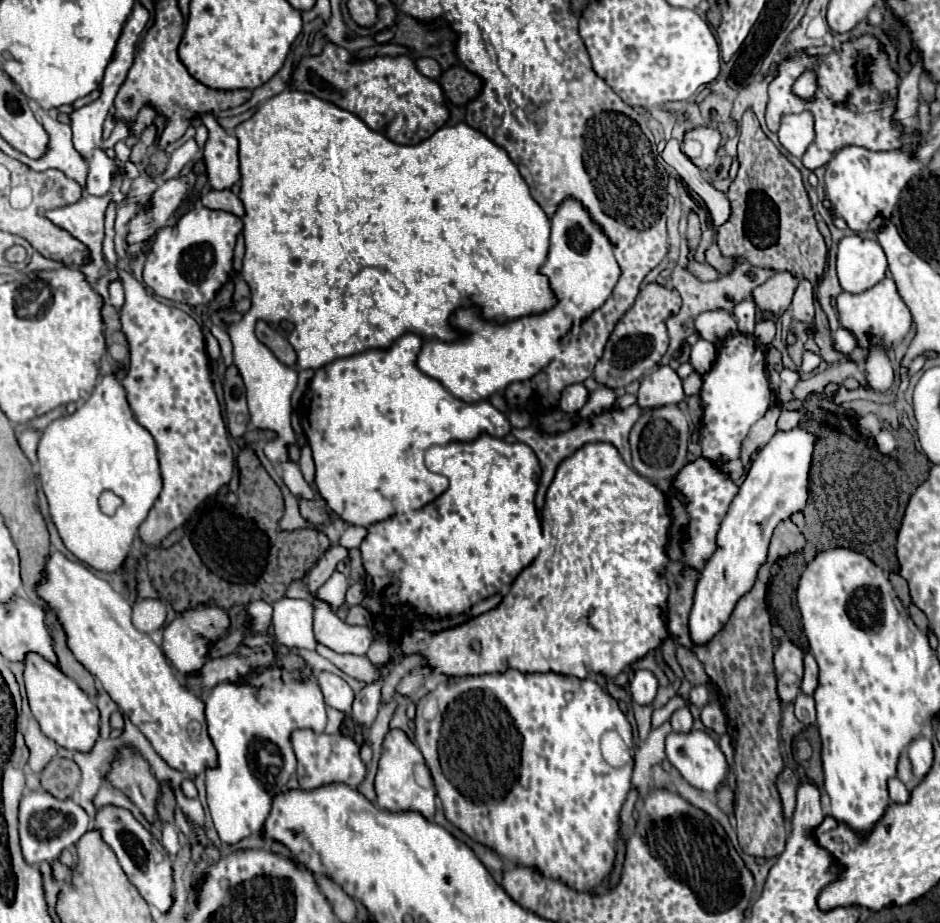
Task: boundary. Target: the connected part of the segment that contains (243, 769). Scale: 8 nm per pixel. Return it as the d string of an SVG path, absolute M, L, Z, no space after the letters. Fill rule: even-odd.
M290 652L282 656L282 666L274 664L268 670L252 672L240 684L218 684L206 700L206 722L208 734L218 752L218 766L214 770L206 770L208 810L220 840L232 846L252 834L262 832L274 796L284 790L286 782L296 770L296 756L290 746L290 734L296 728L312 728L314 732L324 732L326 704L312 672L306 668L300 656ZM258 680L264 680L264 684L256 686Z

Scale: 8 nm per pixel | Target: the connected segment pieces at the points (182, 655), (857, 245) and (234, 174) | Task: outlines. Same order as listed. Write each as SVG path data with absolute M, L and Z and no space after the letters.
M198 604L196 608L178 612L176 618L162 630L162 652L168 658L168 662L174 668L178 668L180 674L196 674L206 662L212 644L228 636L230 628L230 616L224 608L218 608L218 604Z
M844 236L838 242L838 278L846 292L858 294L876 286L888 270L884 250L876 240Z
M206 120L210 138L204 146L204 160L208 170L208 180L214 190L232 188L240 180L238 168L238 140L226 134L226 130L214 120Z

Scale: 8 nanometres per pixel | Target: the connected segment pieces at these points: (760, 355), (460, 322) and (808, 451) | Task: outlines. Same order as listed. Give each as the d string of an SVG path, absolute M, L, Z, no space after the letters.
M736 332L718 344L718 356L710 372L702 376L702 390L700 390L700 398L704 406L704 416L702 416L702 426L700 426L702 458L716 464L732 482L738 482L746 474L746 468L740 460L742 440L746 438L750 426L756 424L768 412L768 408L776 402L776 396L768 384L768 374L764 370L766 370L766 348L754 336Z
M566 200L556 210L556 214L552 218L548 258L542 264L540 272L550 278L550 288L554 290L554 294L560 300L556 308L552 308L550 312L544 312L540 316L526 316L526 318L518 318L518 320L512 320L512 322L506 322L506 324L486 322L478 316L476 310L462 308L452 316L450 322L456 330L466 332L466 338L460 340L460 342L452 342L452 344L436 340L436 338L426 340L424 346L422 346L422 352L418 354L418 368L422 368L422 372L426 372L426 376L434 376L434 380L438 380L450 392L454 392L454 396L458 396L460 400L470 400L470 404L474 404L474 400L488 400L490 396L504 392L512 382L530 380L534 374L538 374L558 354L562 342L568 340L568 330L574 324L574 320L586 318L596 308L600 308L606 302L606 298L610 296L610 292L616 286L618 276L620 276L620 268L616 264L610 240L590 220L586 208L580 202Z
M804 428L776 432L772 440L756 454L752 466L726 512L718 548L706 562L696 584L694 606L690 612L690 634L696 644L708 642L730 618L736 602L754 586L760 566L766 562L768 546L774 528L792 514L802 512L808 500L808 472L816 434Z

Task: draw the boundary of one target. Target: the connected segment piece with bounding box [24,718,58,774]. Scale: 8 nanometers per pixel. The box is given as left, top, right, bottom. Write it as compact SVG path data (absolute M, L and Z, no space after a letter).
M34 718L28 720L28 728L24 732L24 738L26 738L26 746L30 748L28 766L32 768L32 772L40 774L44 770L44 766L56 756L58 746L42 734L42 730L38 728L38 722Z

